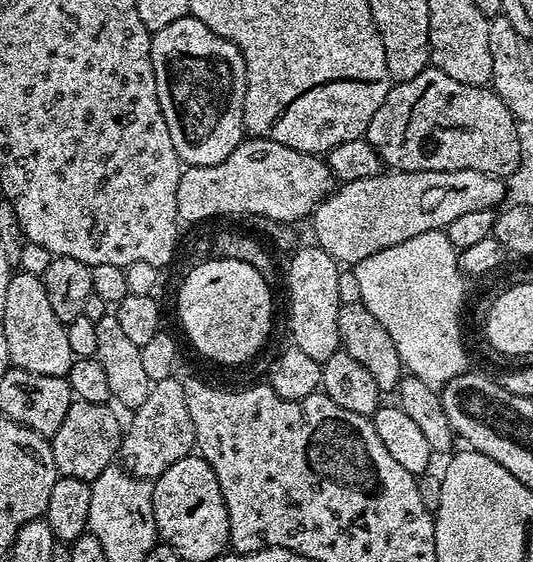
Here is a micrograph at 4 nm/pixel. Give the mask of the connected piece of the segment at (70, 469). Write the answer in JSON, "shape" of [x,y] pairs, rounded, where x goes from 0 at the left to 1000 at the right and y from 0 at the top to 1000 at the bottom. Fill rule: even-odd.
{"shape":[[[141,712],[133,719],[128,737],[120,737],[120,751],[113,751],[113,765],[105,765],[98,779],[111,847],[173,856],[205,826],[216,824],[229,792],[233,754],[221,749],[212,730],[206,719],[174,719],[156,712]]]}

